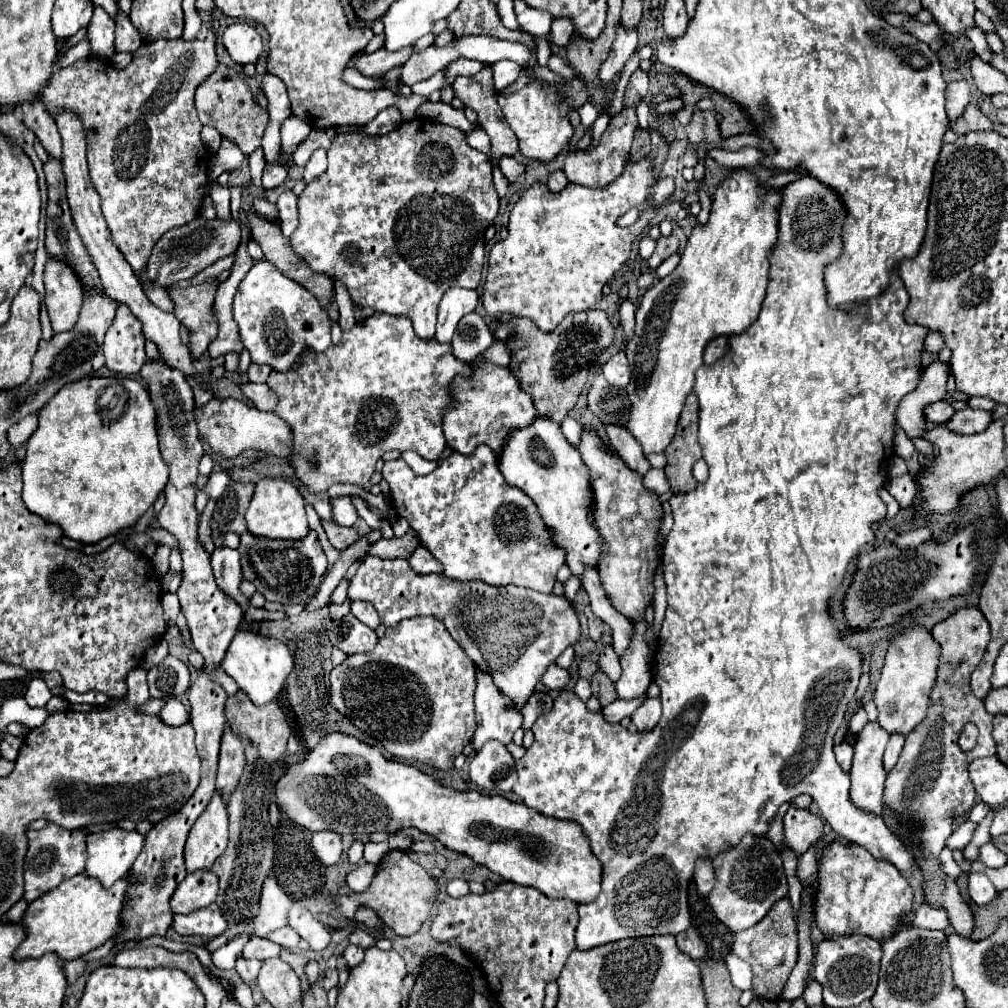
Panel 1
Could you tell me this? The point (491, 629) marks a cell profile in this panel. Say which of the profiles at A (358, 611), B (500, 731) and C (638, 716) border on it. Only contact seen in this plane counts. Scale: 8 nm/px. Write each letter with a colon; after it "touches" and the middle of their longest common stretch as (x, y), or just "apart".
A: touches (372, 605)
B: touches (498, 688)
C: apart

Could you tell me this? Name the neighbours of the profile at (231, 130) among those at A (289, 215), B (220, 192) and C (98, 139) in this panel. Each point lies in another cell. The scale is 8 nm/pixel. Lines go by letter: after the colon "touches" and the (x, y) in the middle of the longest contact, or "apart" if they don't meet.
A: apart
B: apart
C: touches (194, 96)

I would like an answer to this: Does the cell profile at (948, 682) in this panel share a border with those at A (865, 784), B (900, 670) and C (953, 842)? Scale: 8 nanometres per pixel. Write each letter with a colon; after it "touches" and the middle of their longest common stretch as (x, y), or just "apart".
A: touches (883, 789)
B: touches (934, 684)
C: touches (947, 837)

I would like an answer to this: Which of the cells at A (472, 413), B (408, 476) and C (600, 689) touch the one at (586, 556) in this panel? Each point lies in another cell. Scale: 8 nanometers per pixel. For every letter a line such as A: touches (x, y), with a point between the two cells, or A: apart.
A: touches (516, 428)
B: touches (535, 506)
C: apart

